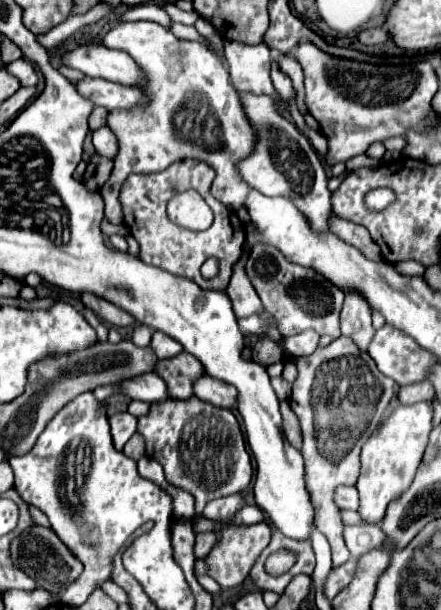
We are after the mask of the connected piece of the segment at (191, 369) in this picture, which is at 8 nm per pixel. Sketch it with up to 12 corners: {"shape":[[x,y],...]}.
{"shape":[[181,352],[159,360],[155,374],[171,398],[193,396],[193,382],[205,370],[195,356]]}

